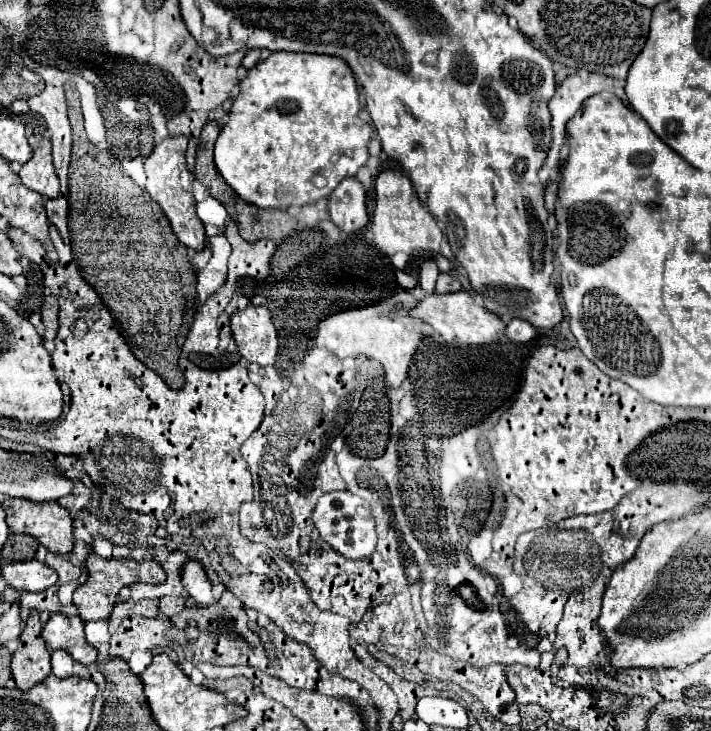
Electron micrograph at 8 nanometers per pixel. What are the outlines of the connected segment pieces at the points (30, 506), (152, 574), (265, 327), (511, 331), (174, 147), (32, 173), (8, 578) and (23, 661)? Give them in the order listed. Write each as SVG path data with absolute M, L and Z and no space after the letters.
M7 498L1 504L7 512L7 524L11 532L25 532L35 536L43 546L47 546L49 552L55 554L69 554L73 550L73 520L69 516L69 510L63 508L59 502L33 502L27 498Z
M89 554L87 556L87 562L85 562L85 568L87 568L87 582L81 584L75 592L73 592L73 604L77 606L77 612L81 616L83 622L89 622L89 620L107 620L111 616L111 610L113 610L113 604L115 604L115 598L119 594L119 590L127 584L135 584L135 582L149 582L149 584L161 584L165 580L165 572L163 568L153 562L153 560L129 560L129 558L111 558L111 560L105 560L97 554Z
M249 304L231 316L231 332L243 358L259 366L271 366L277 358L277 332L265 306Z
M519 318L511 319L507 324L507 338L513 343L528 343L537 337L536 328Z
M175 136L175 138L161 140L155 146L155 150L151 152L151 156L145 160L145 174L147 174L145 190L161 206L161 210L169 218L169 222L173 226L173 232L177 234L181 244L185 244L191 250L203 250L207 236L205 236L203 222L199 220L199 216L195 212L195 198L189 190L185 190L179 184L179 176L187 168L185 166L185 150L187 150L187 138L185 136Z
M31 136L29 146L33 148L33 158L21 166L21 182L45 198L57 198L59 178L51 162L51 142L41 136Z
M37 558L25 562L9 562L1 566L1 576L9 586L29 592L47 590L57 582L57 572Z
M31 610L19 636L19 648L11 658L11 672L19 690L31 690L51 674L51 652L41 638L39 612Z

